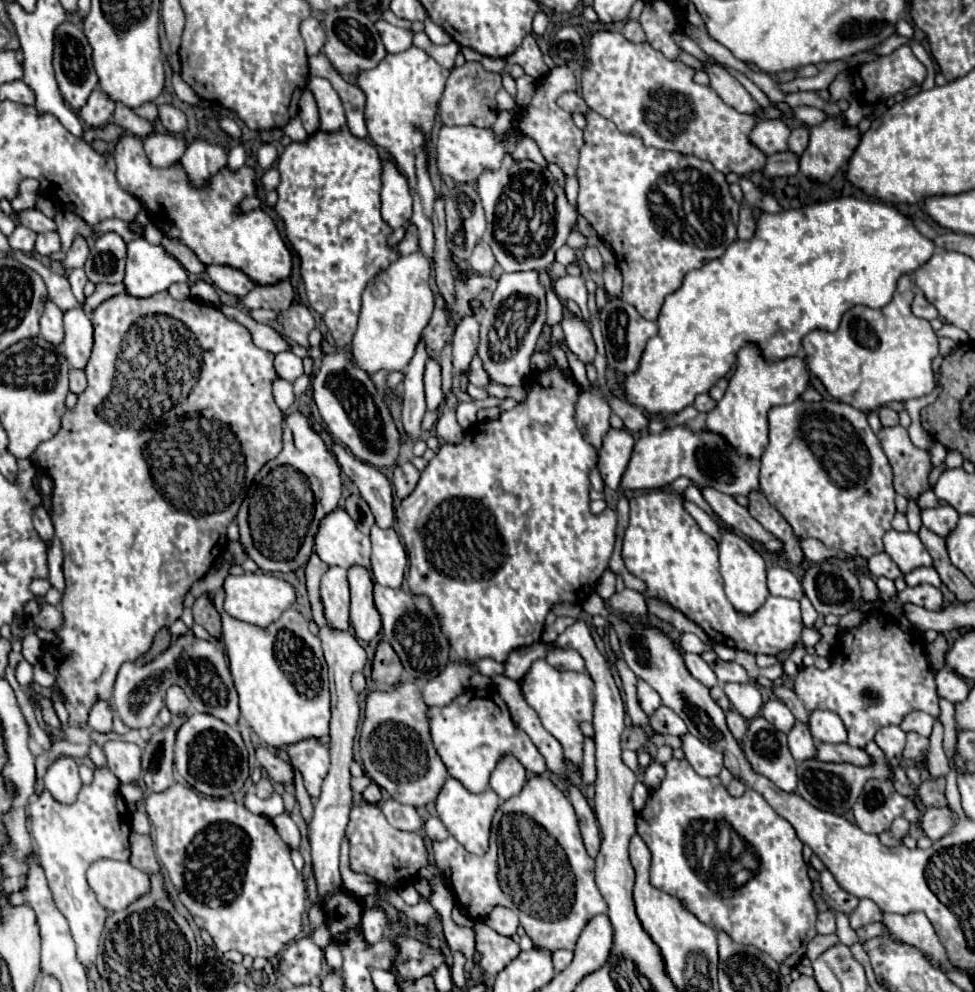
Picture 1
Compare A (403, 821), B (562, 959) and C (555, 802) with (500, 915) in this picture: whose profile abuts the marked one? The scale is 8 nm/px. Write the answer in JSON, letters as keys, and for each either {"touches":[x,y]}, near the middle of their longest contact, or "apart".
{"A":"apart","B":"apart","C":{"touches":[504,906]}}

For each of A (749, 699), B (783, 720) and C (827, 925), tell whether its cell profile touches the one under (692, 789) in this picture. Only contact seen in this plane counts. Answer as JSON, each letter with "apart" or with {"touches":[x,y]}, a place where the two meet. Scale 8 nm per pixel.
{"A":"apart","B":"apart","C":{"touches":[815,923]}}

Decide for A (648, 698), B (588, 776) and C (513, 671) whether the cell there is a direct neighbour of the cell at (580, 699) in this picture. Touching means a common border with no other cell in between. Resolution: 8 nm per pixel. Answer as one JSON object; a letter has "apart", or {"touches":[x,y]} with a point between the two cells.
{"A":"apart","B":{"touches":[582,753]},"C":{"touches":[529,668]}}

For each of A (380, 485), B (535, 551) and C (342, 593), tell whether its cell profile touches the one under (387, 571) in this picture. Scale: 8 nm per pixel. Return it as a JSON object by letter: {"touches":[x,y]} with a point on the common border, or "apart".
{"A":{"touches":[382,527]},"B":{"touches":[406,552]},"C":"apart"}

